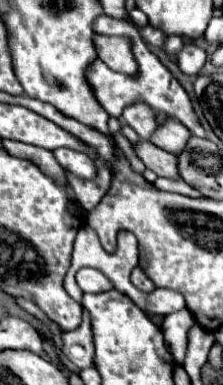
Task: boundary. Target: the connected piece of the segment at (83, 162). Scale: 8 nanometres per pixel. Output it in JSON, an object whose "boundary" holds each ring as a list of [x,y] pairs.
{"boundary":[[[59,147],[57,151],[53,151],[53,155],[55,155],[55,159],[59,161],[59,165],[65,171],[69,171],[69,173],[77,175],[79,179],[85,179],[85,181],[93,181],[95,179],[97,167],[95,167],[95,163],[85,153]]]}

